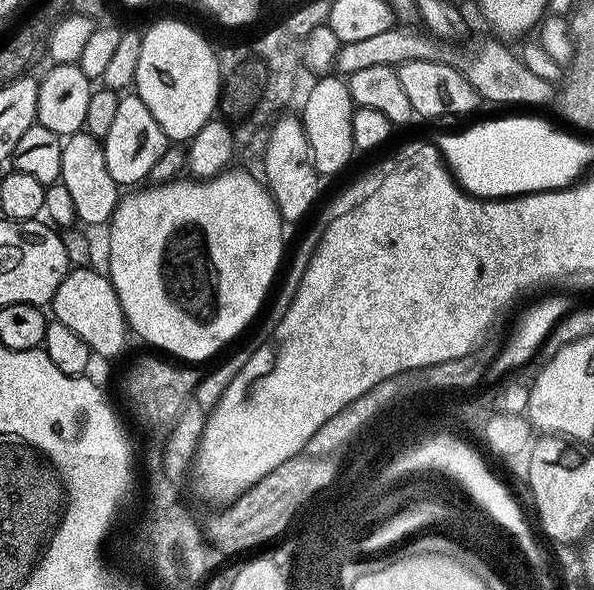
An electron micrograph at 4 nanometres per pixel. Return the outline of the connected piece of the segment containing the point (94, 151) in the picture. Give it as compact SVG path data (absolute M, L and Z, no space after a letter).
M79 132L69 135L62 144L62 176L60 181L64 188L68 188L68 193L72 195L72 200L76 207L76 216L78 222L83 227L102 226L105 227L114 215L114 210L118 207L120 197L120 187L114 180L114 170L108 164L106 159L105 145L99 139L94 138L91 134Z

